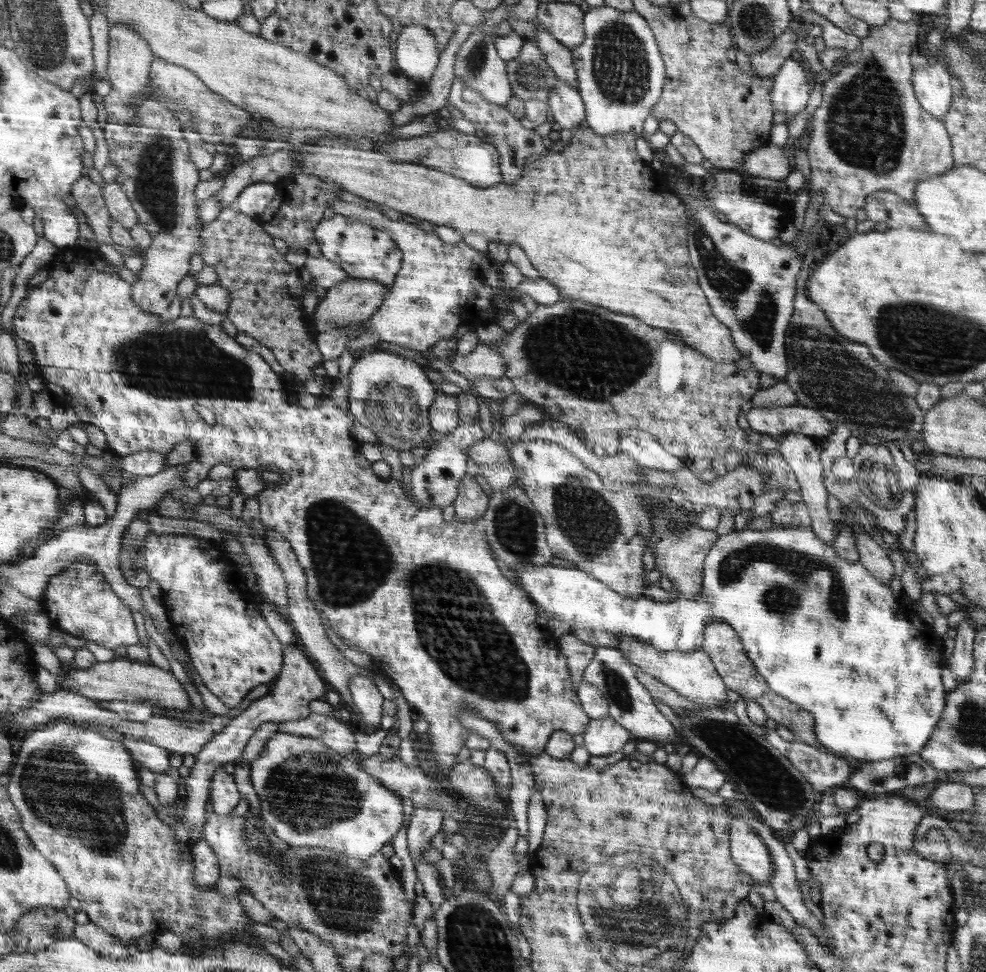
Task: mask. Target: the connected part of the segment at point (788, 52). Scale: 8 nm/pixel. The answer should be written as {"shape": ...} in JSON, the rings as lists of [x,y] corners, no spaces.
{"shape":[[[786,29],[768,50],[748,56],[752,70],[758,77],[773,77],[788,57],[795,56],[797,40],[798,35],[792,29]]]}

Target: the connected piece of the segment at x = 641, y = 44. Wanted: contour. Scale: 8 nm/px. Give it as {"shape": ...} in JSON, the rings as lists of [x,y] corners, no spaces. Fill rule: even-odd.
{"shape":[[[604,5],[591,8],[583,18],[586,29],[584,40],[571,49],[577,68],[579,89],[585,106],[585,119],[588,128],[594,132],[612,134],[613,132],[632,132],[641,136],[642,124],[650,116],[650,110],[659,103],[660,96],[665,86],[666,64],[659,48],[654,31],[650,29],[646,17],[635,10],[620,12],[619,9]]]}

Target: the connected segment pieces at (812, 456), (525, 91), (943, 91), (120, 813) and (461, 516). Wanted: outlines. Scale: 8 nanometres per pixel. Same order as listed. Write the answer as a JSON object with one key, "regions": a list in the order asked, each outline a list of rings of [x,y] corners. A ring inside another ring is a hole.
{"regions":[[[[792,432],[782,436],[779,445],[778,452],[790,465],[792,472],[795,472],[795,476],[798,478],[800,487],[799,494],[802,496],[802,502],[807,506],[811,518],[810,527],[816,532],[816,535],[832,544],[836,538],[836,532],[834,531],[834,521],[830,519],[828,509],[826,508],[826,500],[829,493],[826,491],[826,487],[824,487],[823,470],[820,465],[820,442],[808,436],[794,434],[794,432]]],[[[529,40],[522,45],[516,58],[507,61],[507,75],[510,77],[514,96],[524,102],[548,102],[549,92],[558,81],[542,51]]],[[[932,59],[927,66],[917,67],[914,89],[920,105],[932,116],[942,117],[948,112],[953,98],[951,76],[942,60]]],[[[60,720],[57,724],[48,724],[42,728],[32,730],[32,734],[26,737],[26,742],[22,746],[22,754],[20,760],[16,759],[16,768],[14,768],[14,776],[12,776],[12,784],[8,786],[12,790],[12,801],[20,813],[24,814],[23,825],[27,829],[28,835],[32,837],[36,847],[55,865],[59,871],[63,873],[67,880],[71,893],[74,897],[80,900],[81,909],[86,912],[92,923],[105,928],[117,936],[123,943],[130,946],[134,940],[146,934],[162,934],[164,932],[178,932],[183,936],[183,948],[206,947],[206,944],[214,942],[214,940],[226,940],[228,936],[237,936],[238,932],[249,932],[248,917],[244,912],[244,906],[237,896],[227,897],[220,892],[215,885],[202,886],[195,879],[195,854],[190,853],[189,856],[184,856],[184,852],[178,846],[178,838],[176,838],[176,830],[170,824],[166,824],[160,816],[158,810],[148,802],[148,798],[142,794],[143,780],[139,776],[139,769],[134,764],[135,757],[130,752],[130,749],[123,741],[112,740],[106,738],[104,734],[84,728],[84,725],[77,721]]],[[[466,474],[459,482],[458,494],[453,505],[455,520],[477,521],[486,512],[489,496],[478,485],[475,477]]]]}

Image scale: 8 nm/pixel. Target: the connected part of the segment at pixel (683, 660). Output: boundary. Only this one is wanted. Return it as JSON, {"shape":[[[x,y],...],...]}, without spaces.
{"shape":[[[616,633],[617,649],[624,655],[626,661],[639,668],[642,672],[651,674],[660,682],[697,703],[709,707],[730,706],[727,697],[727,685],[715,668],[714,661],[702,649],[692,652],[661,651],[655,646],[637,639],[626,633]]]}

